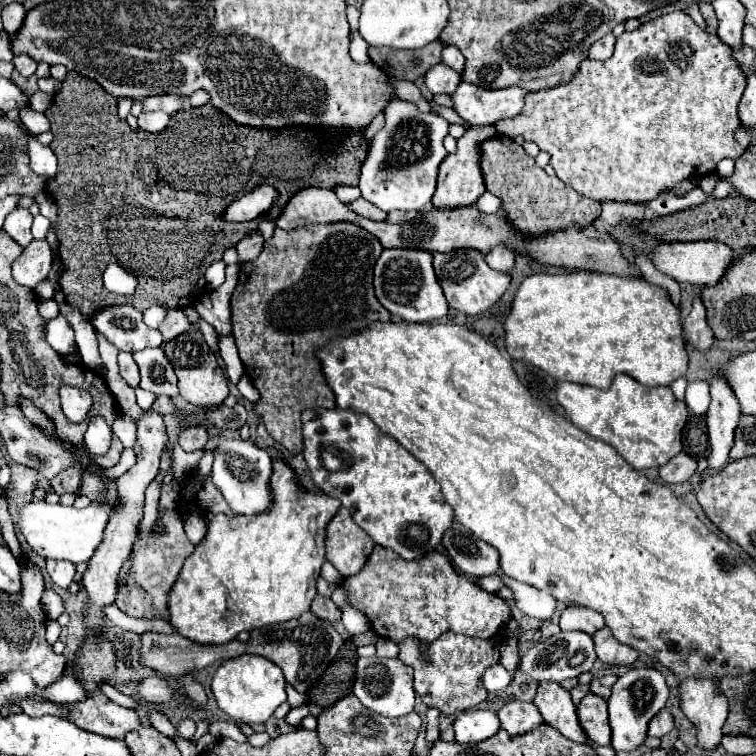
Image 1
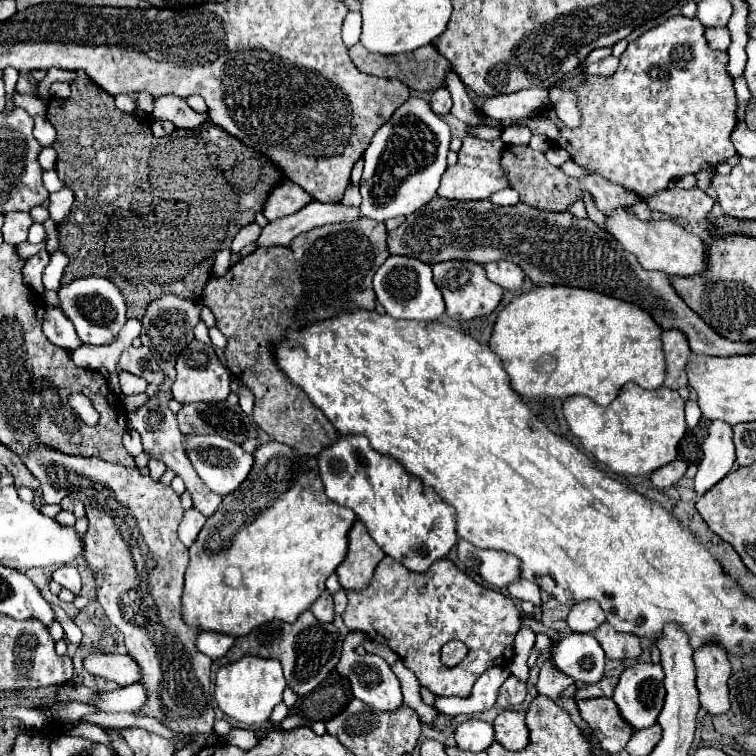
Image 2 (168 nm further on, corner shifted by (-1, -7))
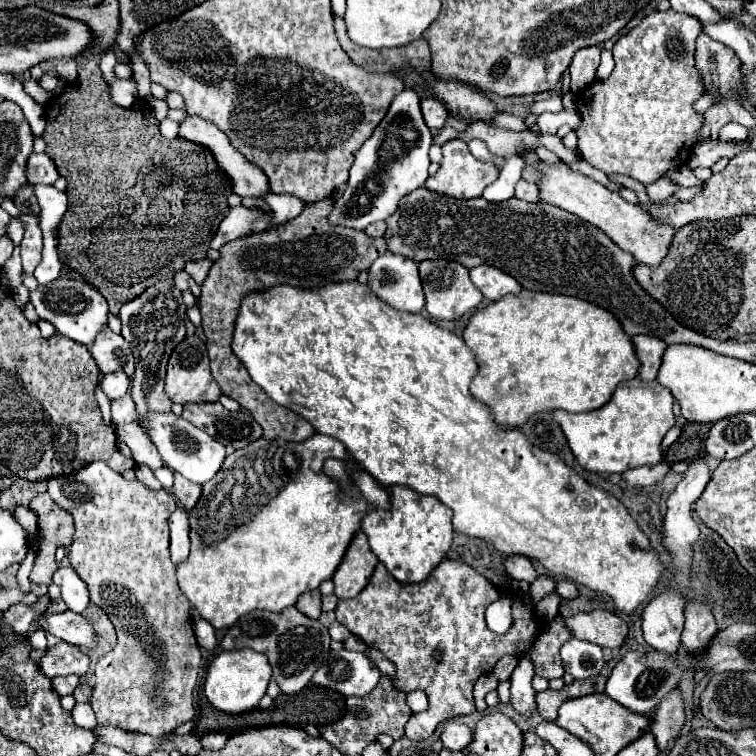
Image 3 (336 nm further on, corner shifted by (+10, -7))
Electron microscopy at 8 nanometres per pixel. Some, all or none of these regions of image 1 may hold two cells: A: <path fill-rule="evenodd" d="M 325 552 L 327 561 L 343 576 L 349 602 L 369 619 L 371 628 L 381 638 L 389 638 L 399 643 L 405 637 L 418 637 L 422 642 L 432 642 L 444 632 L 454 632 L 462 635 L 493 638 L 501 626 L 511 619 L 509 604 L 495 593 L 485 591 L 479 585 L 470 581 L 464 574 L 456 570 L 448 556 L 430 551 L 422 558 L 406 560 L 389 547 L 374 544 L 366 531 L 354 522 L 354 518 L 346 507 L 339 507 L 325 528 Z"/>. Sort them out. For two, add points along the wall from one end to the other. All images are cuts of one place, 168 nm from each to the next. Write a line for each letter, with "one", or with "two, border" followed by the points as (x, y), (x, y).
A: two, border (375, 544), (361, 568), (354, 574), (343, 578)

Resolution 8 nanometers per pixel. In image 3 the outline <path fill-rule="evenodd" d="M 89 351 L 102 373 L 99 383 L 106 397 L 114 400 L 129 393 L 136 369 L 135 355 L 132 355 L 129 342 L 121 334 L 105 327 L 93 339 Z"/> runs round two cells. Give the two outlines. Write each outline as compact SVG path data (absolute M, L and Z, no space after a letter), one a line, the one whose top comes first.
M105 327L93 339L89 351L102 374L121 371L133 377L135 355L132 355L129 342L121 334L115 334L109 327Z
M116 371L109 374L102 374L99 383L106 397L110 400L114 400L129 393L131 379L132 378L126 375L126 373Z

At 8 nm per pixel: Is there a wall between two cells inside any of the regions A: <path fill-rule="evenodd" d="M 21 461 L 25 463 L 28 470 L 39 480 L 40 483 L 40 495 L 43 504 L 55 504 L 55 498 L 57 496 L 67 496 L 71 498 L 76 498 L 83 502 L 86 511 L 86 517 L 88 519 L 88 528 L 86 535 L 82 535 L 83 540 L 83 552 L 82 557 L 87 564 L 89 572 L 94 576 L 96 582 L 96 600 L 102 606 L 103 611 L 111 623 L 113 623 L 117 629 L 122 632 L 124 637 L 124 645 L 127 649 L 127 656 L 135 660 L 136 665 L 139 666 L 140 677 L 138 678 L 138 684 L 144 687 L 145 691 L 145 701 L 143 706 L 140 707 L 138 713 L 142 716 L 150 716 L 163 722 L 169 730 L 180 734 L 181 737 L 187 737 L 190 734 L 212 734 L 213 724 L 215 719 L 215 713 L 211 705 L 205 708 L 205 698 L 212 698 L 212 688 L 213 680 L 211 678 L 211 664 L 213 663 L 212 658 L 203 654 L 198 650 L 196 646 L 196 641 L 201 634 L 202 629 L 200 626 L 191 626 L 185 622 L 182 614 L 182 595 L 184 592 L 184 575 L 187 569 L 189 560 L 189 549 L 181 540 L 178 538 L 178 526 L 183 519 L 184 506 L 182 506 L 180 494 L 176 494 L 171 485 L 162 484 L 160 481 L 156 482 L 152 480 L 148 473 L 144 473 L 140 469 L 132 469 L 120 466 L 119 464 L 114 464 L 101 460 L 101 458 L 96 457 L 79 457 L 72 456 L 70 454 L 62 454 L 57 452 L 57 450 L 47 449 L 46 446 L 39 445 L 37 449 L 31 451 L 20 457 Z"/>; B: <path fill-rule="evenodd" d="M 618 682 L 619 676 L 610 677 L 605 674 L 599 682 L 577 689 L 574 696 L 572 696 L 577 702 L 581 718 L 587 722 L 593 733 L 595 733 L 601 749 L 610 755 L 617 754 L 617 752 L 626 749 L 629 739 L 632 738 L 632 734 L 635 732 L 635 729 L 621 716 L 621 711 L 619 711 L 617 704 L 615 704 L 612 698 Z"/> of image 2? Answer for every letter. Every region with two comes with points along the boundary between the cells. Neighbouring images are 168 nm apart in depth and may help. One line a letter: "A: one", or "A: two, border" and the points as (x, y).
A: one
B: two, border (611, 697), (599, 696), (578, 699), (576, 701)

